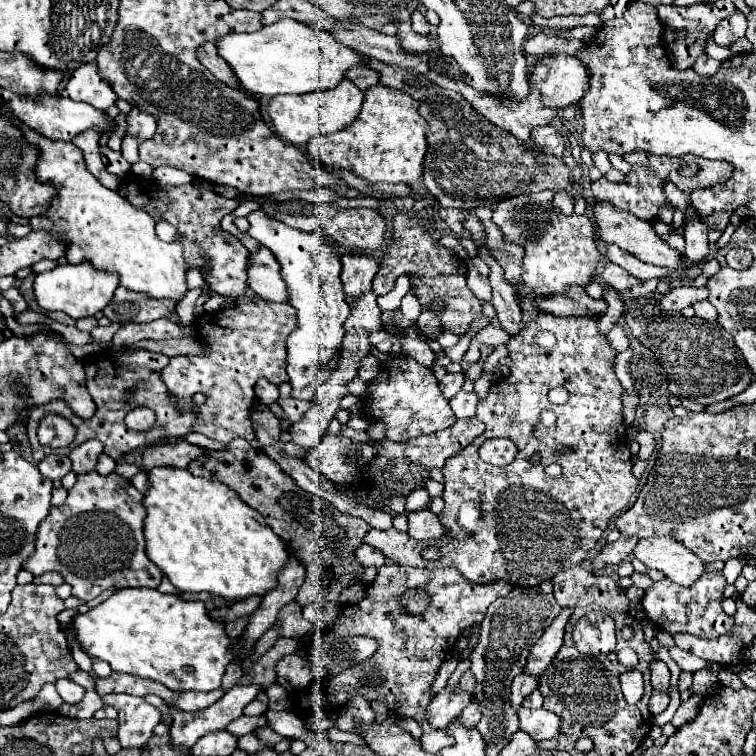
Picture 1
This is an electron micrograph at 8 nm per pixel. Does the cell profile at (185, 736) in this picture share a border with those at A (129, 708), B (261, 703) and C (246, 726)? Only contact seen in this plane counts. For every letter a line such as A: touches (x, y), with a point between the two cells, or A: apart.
A: touches (153, 706)
B: touches (251, 701)
C: touches (233, 721)

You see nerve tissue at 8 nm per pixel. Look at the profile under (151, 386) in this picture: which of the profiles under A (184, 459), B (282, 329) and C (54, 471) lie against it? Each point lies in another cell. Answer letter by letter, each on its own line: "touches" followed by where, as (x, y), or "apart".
A: touches (161, 442)
B: touches (186, 411)
C: touches (62, 453)

